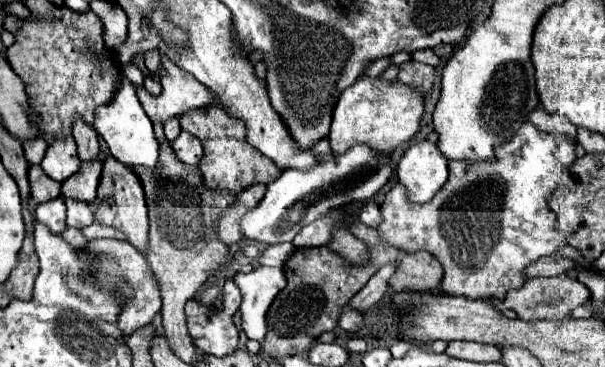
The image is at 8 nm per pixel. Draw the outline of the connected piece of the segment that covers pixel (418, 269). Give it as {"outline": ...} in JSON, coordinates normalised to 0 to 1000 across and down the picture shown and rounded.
{"outline":[[[706,684],[666,695],[656,744],[646,755],[643,782],[650,793],[719,793],[729,777],[732,728]]]}

